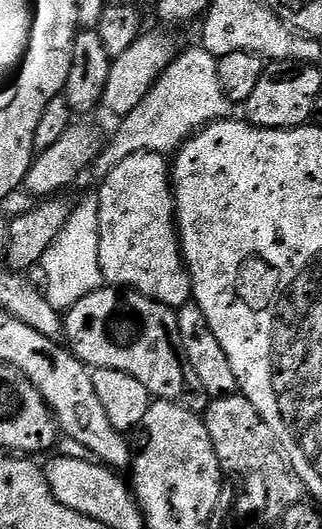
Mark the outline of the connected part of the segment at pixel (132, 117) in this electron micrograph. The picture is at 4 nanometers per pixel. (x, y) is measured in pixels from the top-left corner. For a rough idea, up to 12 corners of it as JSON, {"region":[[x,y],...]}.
{"region":[[180,51],[90,166],[102,182],[138,152],[174,154],[246,120],[219,61]]}

